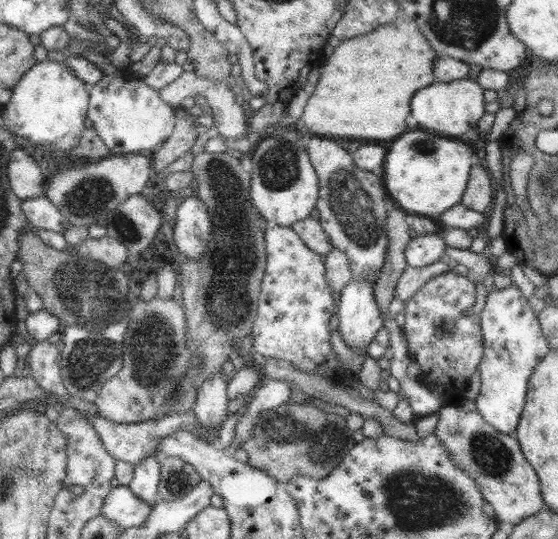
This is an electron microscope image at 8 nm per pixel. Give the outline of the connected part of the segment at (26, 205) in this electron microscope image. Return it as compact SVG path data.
M46 195L22 200L21 210L27 216L32 229L48 229L63 234L72 226L61 210Z

